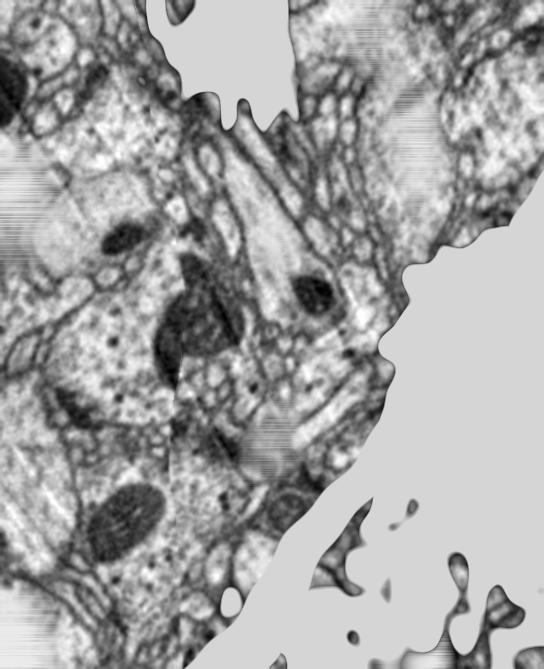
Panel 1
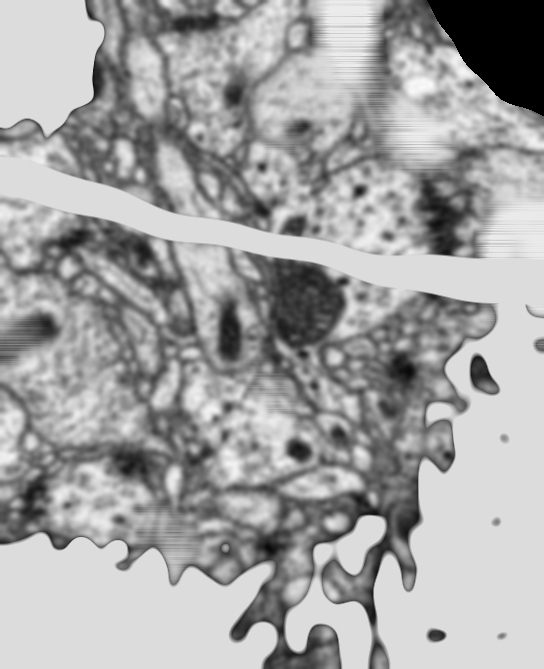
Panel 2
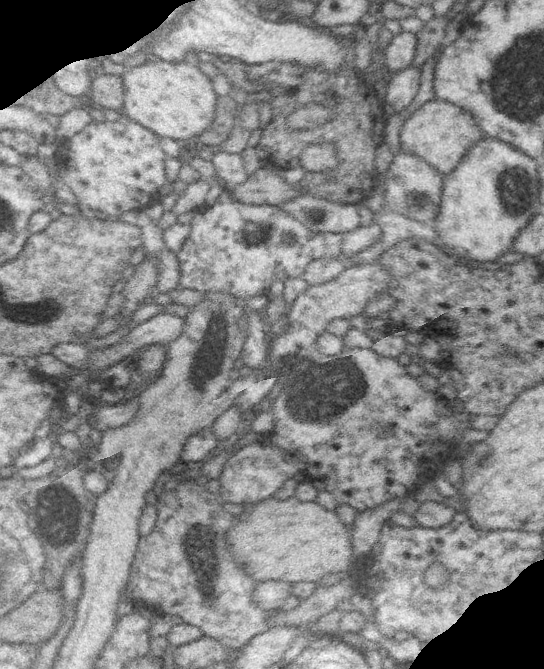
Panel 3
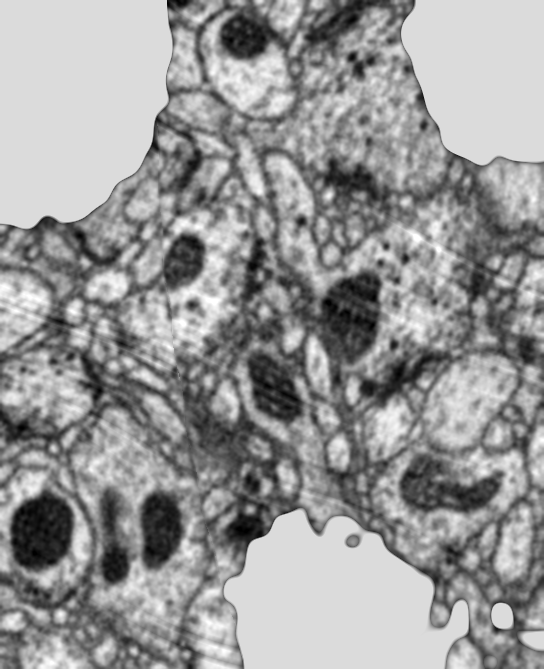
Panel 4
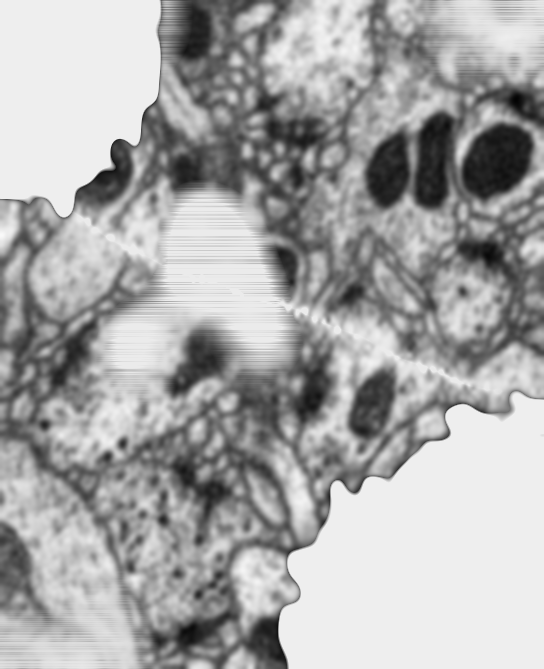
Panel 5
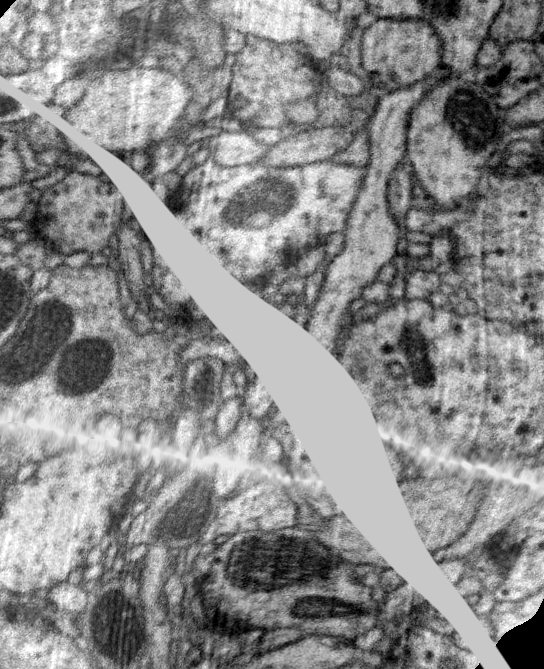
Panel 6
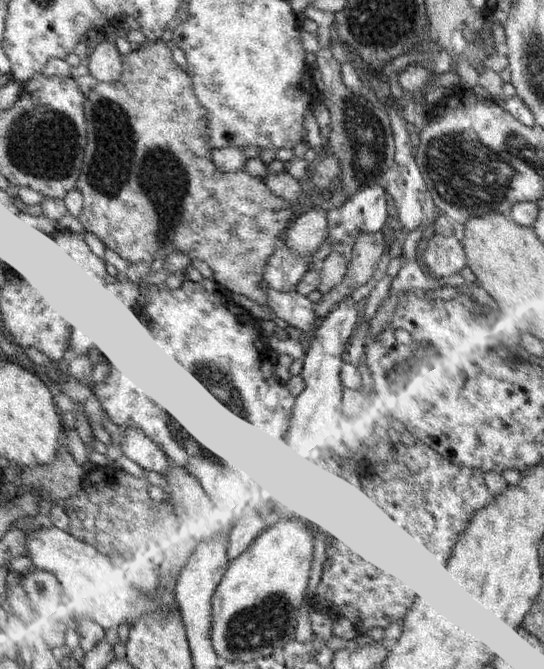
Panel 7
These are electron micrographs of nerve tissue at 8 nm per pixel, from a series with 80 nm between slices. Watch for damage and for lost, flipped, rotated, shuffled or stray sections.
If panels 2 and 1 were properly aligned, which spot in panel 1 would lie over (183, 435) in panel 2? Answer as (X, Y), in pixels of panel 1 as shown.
(396, 304)

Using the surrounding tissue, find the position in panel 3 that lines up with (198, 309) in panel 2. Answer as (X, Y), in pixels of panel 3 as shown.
(178, 347)

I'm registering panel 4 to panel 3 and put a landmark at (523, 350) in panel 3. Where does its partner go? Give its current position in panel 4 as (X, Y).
(394, 107)

